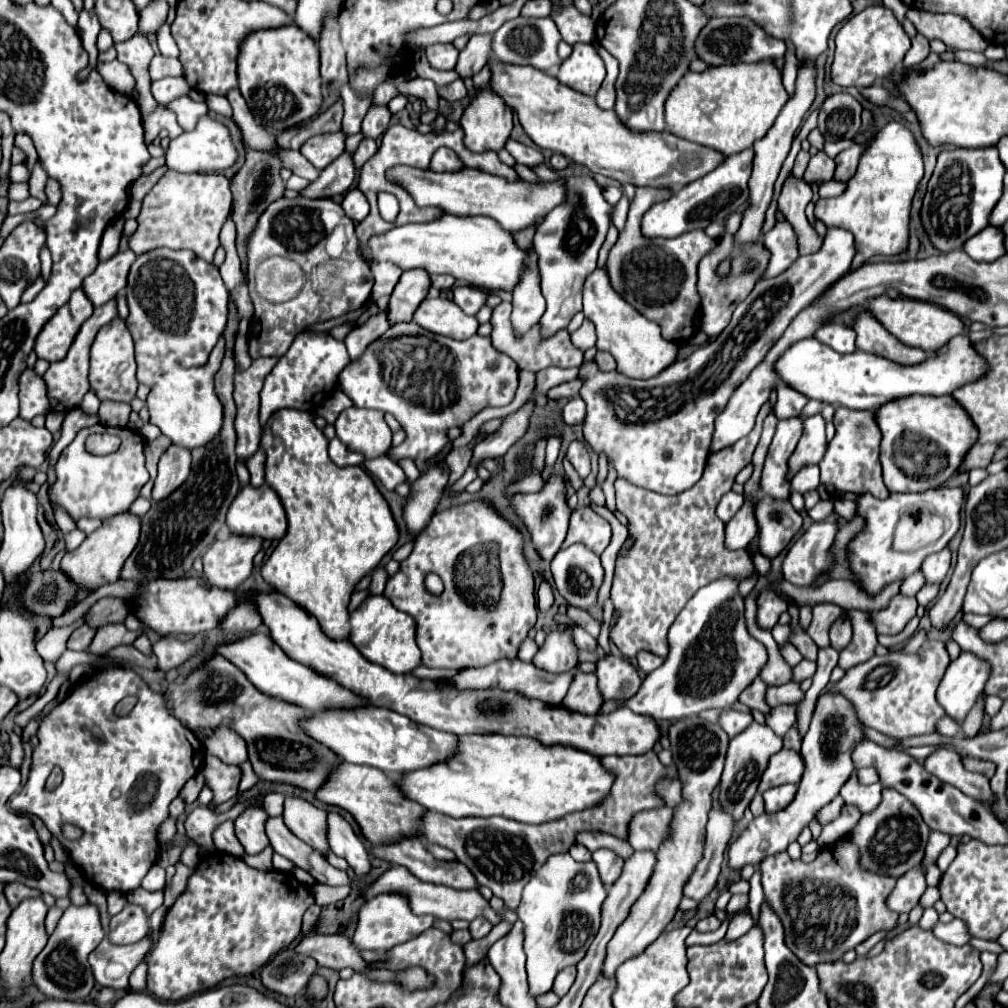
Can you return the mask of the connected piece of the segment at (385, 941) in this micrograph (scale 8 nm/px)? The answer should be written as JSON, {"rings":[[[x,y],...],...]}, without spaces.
{"rings":[[[379,893],[373,899],[365,901],[365,905],[359,911],[359,923],[353,935],[353,945],[357,949],[371,949],[371,951],[389,951],[389,947],[395,947],[403,941],[409,941],[429,927],[433,927],[435,917],[433,915],[415,915],[403,899],[403,895],[391,895],[391,893]]]}

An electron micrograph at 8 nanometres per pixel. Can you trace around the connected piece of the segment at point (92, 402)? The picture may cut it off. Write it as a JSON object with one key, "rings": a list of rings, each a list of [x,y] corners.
{"rings":[[[89,391],[89,393],[83,397],[83,403],[81,403],[79,407],[81,407],[81,411],[83,411],[85,415],[97,415],[99,405],[101,405],[101,401],[95,397],[93,391]]]}

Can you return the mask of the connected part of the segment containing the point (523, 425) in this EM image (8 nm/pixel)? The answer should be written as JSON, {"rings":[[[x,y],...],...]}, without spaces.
{"rings":[[[525,403],[517,411],[505,415],[501,427],[475,447],[471,465],[477,467],[477,463],[485,457],[493,459],[493,457],[505,455],[511,449],[511,445],[517,443],[525,435],[527,427],[529,427],[529,419],[533,415],[533,409],[535,409],[535,403]]]}

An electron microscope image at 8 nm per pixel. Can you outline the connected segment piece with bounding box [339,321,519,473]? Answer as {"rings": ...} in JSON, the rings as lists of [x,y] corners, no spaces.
{"rings":[[[399,323],[391,327],[387,333],[383,333],[381,339],[371,343],[361,359],[349,363],[341,375],[341,389],[351,397],[355,407],[363,409],[381,409],[385,413],[391,413],[405,431],[405,441],[397,447],[389,449],[389,457],[397,463],[399,459],[411,459],[415,461],[417,469],[421,473],[443,467],[441,453],[449,447],[447,429],[451,427],[463,427],[465,421],[469,421],[473,415],[477,415],[485,407],[501,407],[509,405],[515,397],[518,388],[519,368],[509,355],[503,355],[501,351],[493,349],[489,337],[473,335],[465,341],[455,341],[451,337],[435,335],[417,323]]]}

